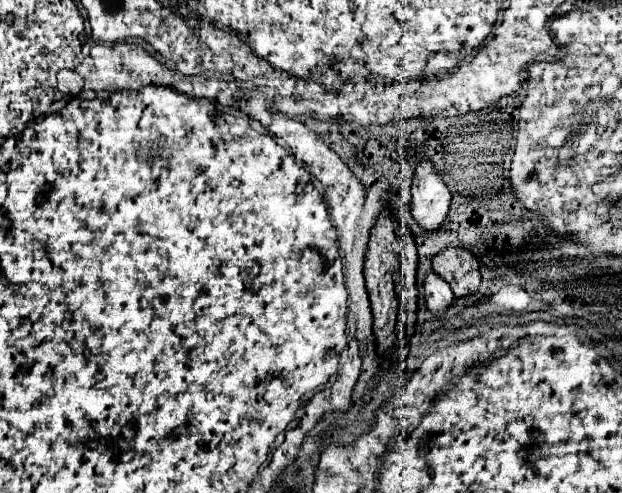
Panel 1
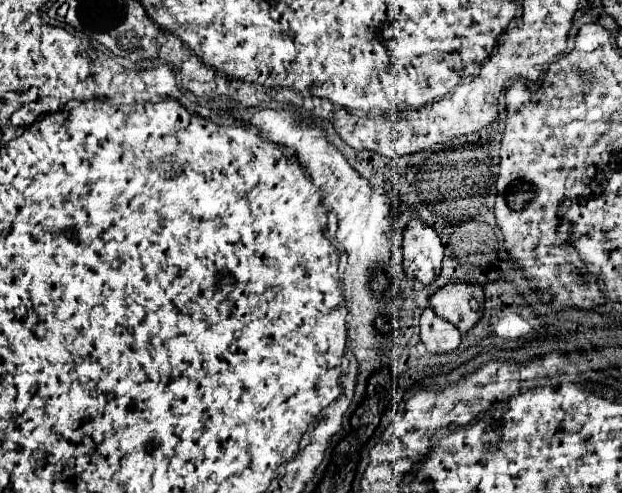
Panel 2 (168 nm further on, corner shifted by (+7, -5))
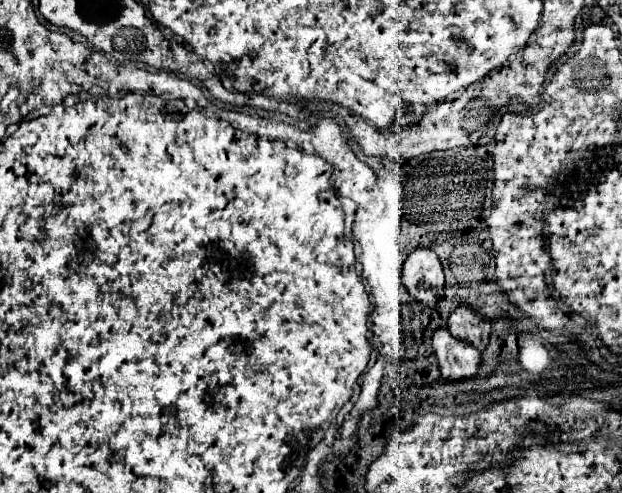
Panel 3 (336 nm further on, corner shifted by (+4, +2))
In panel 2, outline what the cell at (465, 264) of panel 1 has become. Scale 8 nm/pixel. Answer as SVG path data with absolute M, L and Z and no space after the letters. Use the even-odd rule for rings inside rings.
M448 283L430 297L430 307L460 333L468 333L484 313L484 291L480 285Z

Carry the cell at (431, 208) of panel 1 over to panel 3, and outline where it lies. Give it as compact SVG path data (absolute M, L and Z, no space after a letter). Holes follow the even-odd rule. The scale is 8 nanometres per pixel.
M423 246L409 252L403 266L403 284L415 300L427 302L431 308L435 308L441 288L445 286L439 256L431 248Z

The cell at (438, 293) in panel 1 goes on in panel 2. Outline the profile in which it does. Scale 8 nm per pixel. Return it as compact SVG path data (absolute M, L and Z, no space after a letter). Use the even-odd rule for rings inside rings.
M428 307L420 317L420 341L428 353L454 353L460 347L460 331Z

